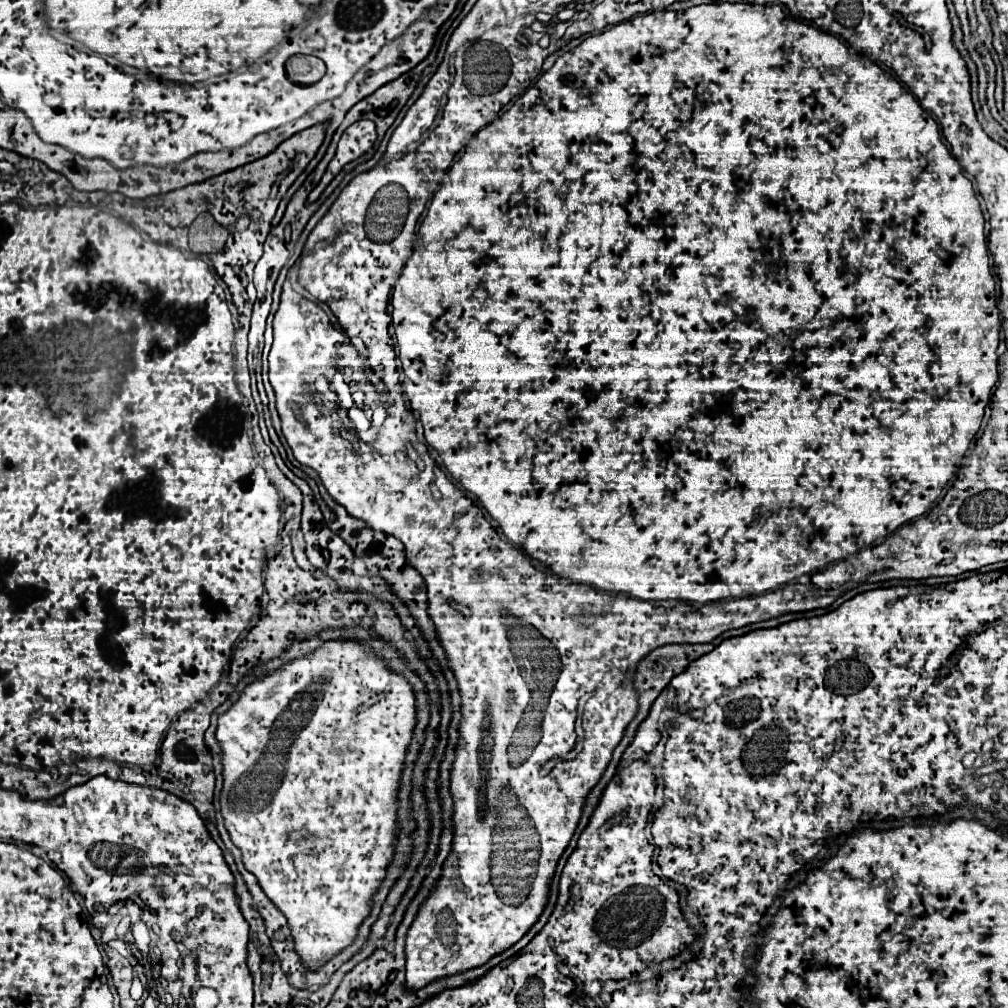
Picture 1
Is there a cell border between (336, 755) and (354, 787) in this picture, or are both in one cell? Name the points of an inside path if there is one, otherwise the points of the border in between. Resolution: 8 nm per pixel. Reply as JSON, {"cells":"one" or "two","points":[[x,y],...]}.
{"cells":"one","points":[[339,768],[347,776]]}

